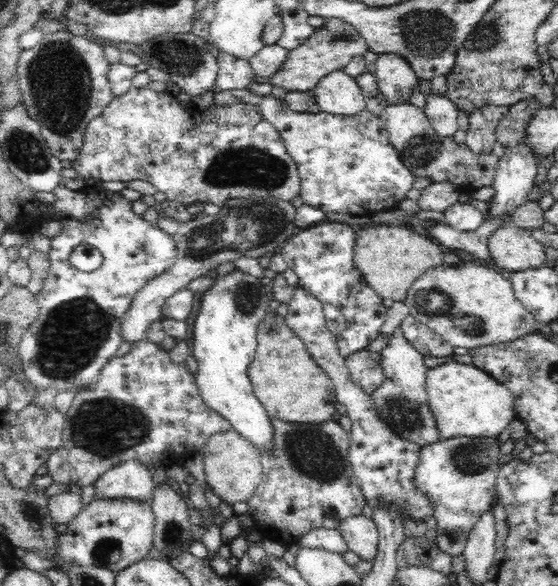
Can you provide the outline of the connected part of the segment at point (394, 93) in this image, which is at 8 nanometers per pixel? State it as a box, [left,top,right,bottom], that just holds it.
[374,54,419,103]

